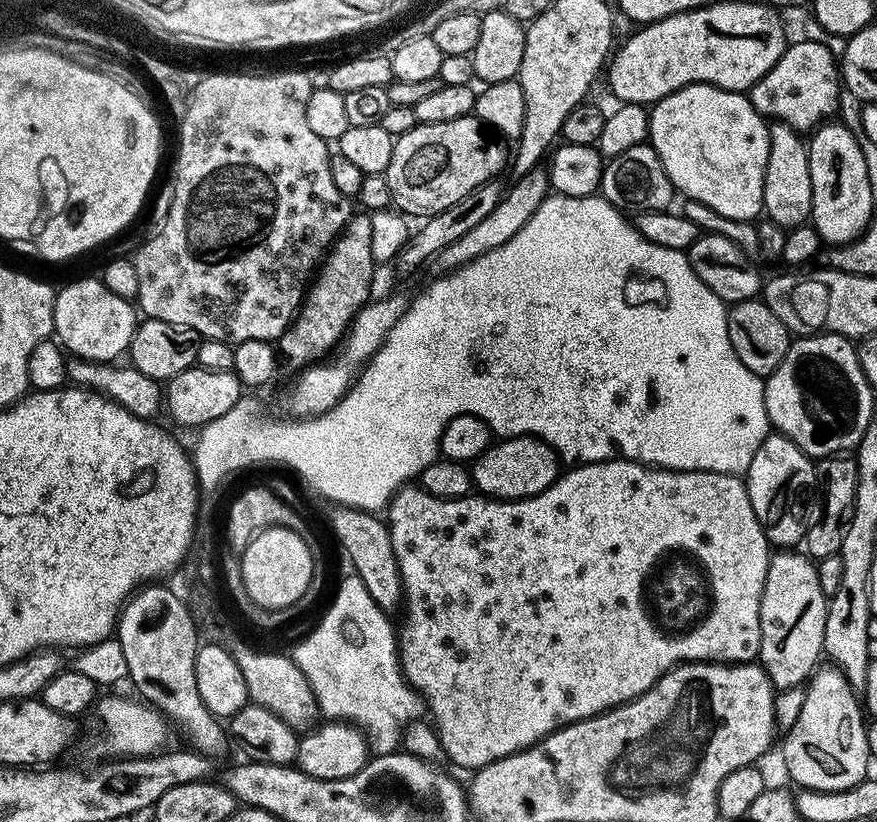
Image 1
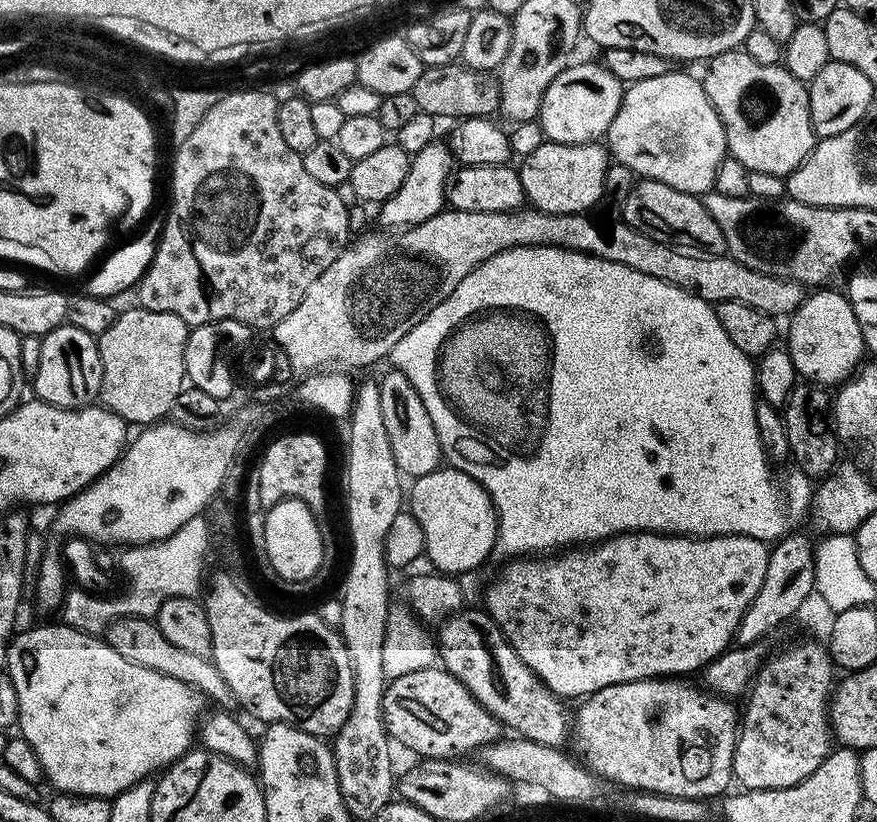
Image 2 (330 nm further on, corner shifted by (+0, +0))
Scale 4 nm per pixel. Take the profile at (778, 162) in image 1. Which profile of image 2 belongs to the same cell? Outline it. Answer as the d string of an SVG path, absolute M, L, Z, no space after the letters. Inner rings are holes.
M733 50L715 56L707 61L705 68L708 69L705 70L704 76L702 75L702 83L724 127L731 159L742 162L742 166L746 166L749 172L788 177L811 154L818 139L812 128L805 81L794 78L794 74L790 74L787 68L780 64L762 66L762 62L754 62L754 58L750 58L750 54L743 50Z

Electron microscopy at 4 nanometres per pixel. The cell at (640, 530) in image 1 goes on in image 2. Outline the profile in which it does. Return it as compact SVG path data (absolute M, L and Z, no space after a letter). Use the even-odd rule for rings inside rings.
M622 532L622 533L620 533L620 535L619 535L619 536L610 536L610 537L608 537L608 539L607 539L607 540L602 540L602 541L599 541L599 543L597 543L597 544L596 544L596 545L595 545L595 547L592 547L592 546L576 546L576 547L573 547L573 548L572 548L572 549L571 549L571 550L564 550L564 551L561 551L561 552L560 552L560 553L559 553L559 554L548 554L548 555L545 555L545 556L544 556L544 557L543 557L543 558L516 558L516 559L513 559L513 560L512 560L512 561L511 561L511 563L509 563L509 564L512 564L512 565L510 565L510 566L509 566L509 568L508 568L508 569L506 569L506 570L505 570L505 572L504 572L504 576L505 576L505 578L506 578L506 579L508 579L508 580L500 580L500 581L498 581L498 582L497 582L497 584L492 584L492 585L490 585L490 586L489 586L489 588L488 588L488 605L486 605L486 611L487 611L487 613L488 613L488 615L489 615L489 616L491 616L491 617L492 617L492 619L493 619L493 620L495 620L495 621L496 621L496 623L497 623L497 624L499 624L499 625L500 625L500 629L502 629L502 630L503 630L503 631L504 631L504 637L506 637L506 638L507 638L507 640L508 640L508 641L510 641L510 643L512 643L512 649L513 649L513 650L514 650L514 651L516 651L516 653L517 653L517 654L518 654L518 658L522 658L522 662L526 662L526 666L530 666L530 670L531 670L531 671L532 671L532 673L534 673L534 675L536 675L536 676L537 676L537 678L538 678L538 679L540 679L540 681L541 681L541 682L542 682L542 683L544 683L544 684L545 684L545 685L546 685L546 686L547 686L547 687L548 687L548 689L549 689L549 690L550 690L550 691L552 691L552 693L554 693L554 695L556 695L556 696L558 696L558 697L561 697L561 698L569 698L569 697L568 697L568 696L576 696L576 697L575 697L575 698L583 698L583 697L585 697L585 696L591 696L591 695L592 695L592 693L594 693L594 692L597 692L597 691L598 691L598 690L602 690L602 689L603 689L603 688L605 688L605 687L606 687L606 686L614 686L614 685L615 685L615 684L621 684L621 683L622 683L622 682L630 682L630 681L631 681L631 680L651 680L651 679L653 679L653 678L676 678L676 677L679 677L679 676L680 676L680 675L681 675L681 674L688 674L688 673L684 673L684 672L696 672L696 673L699 673L699 672L700 672L700 671L701 671L701 669L703 669L703 667L704 667L704 665L706 665L706 664L708 664L708 663L709 663L709 662L711 662L711 661L712 661L712 660L716 660L716 659L718 659L718 658L719 658L719 657L720 657L720 656L721 656L721 654L722 654L722 653L723 653L723 652L727 652L727 651L728 651L728 649L729 649L729 647L730 647L730 645L731 645L731 644L732 644L732 643L733 643L733 641L735 641L735 639L736 639L736 631L737 631L737 630L738 630L738 629L739 629L739 628L740 628L740 623L741 623L741 622L742 622L742 618L743 618L743 617L744 617L744 612L745 612L745 611L747 611L747 609L748 609L748 607L749 607L749 606L751 606L751 604L752 604L752 603L753 603L753 602L754 602L754 598L755 598L755 597L756 597L756 595L757 595L757 594L758 594L758 590L759 590L759 589L760 589L760 587L761 587L761 586L762 586L762 582L763 582L763 581L764 581L764 579L765 579L765 578L766 578L766 566L767 566L767 565L768 565L768 554L769 554L769 551L770 551L770 548L769 548L769 545L768 545L768 544L767 544L767 543L765 543L765 541L763 541L763 540L755 540L755 539L754 539L754 538L750 538L750 537L749 537L749 536L706 536L706 537L703 537L703 538L693 538L693 537L691 537L691 536L674 536L674 535L671 535L671 534L661 534L661 533L659 533L659 532Z

